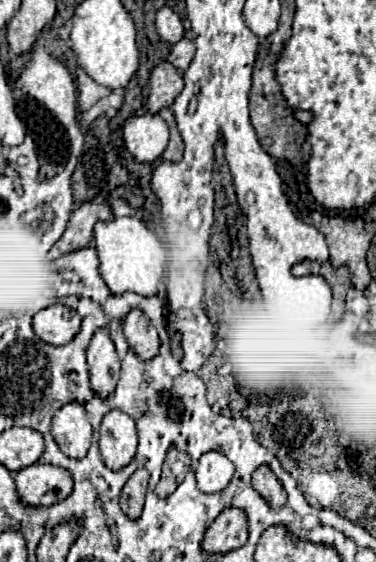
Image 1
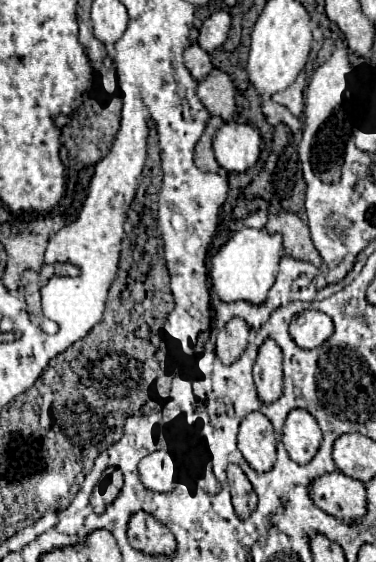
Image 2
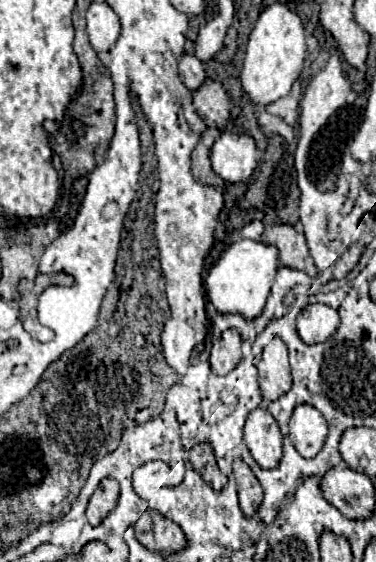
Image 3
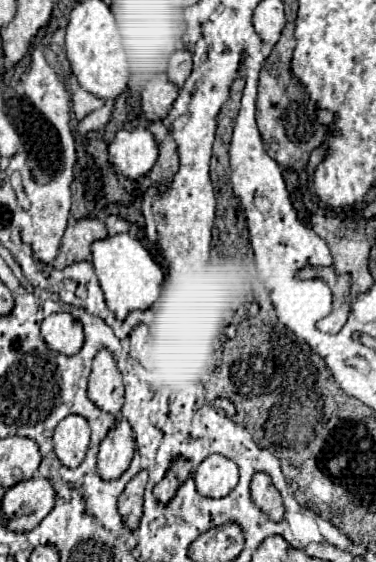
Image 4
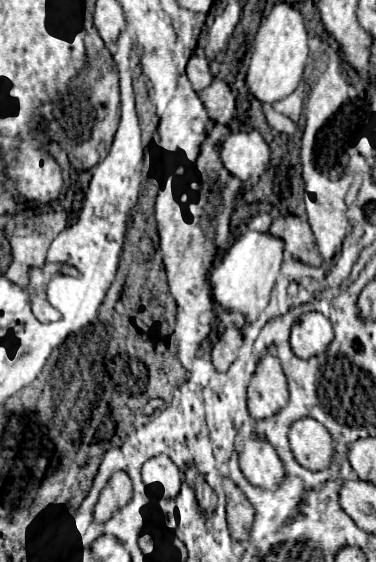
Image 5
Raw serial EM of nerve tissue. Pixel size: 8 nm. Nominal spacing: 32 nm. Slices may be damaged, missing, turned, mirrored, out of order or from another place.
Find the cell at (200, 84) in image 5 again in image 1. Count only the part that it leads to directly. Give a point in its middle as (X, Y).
(182, 54)

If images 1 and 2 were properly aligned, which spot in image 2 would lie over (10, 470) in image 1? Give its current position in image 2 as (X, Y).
(366, 478)

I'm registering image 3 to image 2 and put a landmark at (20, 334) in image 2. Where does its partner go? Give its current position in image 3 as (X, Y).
(15, 342)

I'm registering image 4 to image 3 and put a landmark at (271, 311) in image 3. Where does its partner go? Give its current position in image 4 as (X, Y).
(99, 303)

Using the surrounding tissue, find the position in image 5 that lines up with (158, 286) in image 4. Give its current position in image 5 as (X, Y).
(215, 285)

